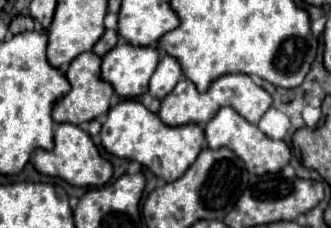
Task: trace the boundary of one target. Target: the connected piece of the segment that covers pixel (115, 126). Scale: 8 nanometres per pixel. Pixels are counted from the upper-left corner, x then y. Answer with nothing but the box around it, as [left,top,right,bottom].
[102,100,204,182]

